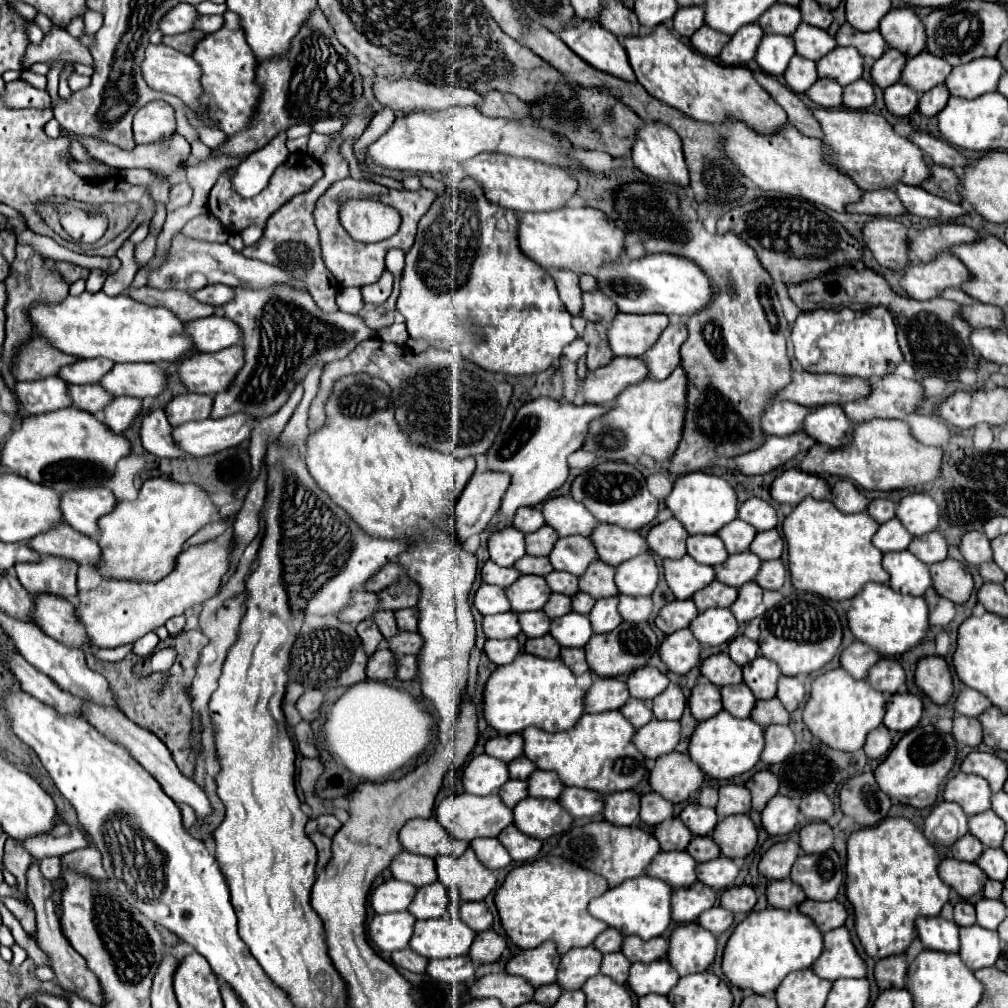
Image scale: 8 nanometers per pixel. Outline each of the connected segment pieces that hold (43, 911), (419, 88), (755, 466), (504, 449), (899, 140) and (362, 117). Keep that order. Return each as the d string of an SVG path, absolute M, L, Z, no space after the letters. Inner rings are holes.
M38 862L32 864L32 868L28 870L28 898L34 906L34 912L36 912L36 940L38 940L38 946L44 948L44 952L52 958L52 970L56 972L56 978L60 982L62 988L68 988L72 992L76 992L78 996L82 998L88 998L92 1000L94 1004L102 1006L102 990L100 990L100 984L96 980L96 976L86 968L86 962L80 954L74 952L74 948L68 944L68 940L64 940L62 932L60 932L60 922L58 922L58 916L56 916L56 902L52 900L52 894L54 894L54 886L50 880L44 880L44 876L40 874L38 870Z
M376 76L374 84L372 84L372 90L374 90L376 100L382 106L388 106L394 112L404 112L404 114L410 114L410 112L416 112L416 110L444 110L444 108L458 106L458 104L460 106L478 106L482 102L482 96L474 90L468 90L468 88L462 88L462 86L448 86L448 84L432 84L428 80L404 78L404 76L394 78L394 80Z
M794 432L790 436L766 436L764 444L754 452L746 452L734 458L736 470L750 476L750 474L766 474L796 454L808 452L808 448L816 444L808 434Z
M538 398L526 402L516 412L516 418L512 422L514 426L510 426L502 438L496 438L492 448L486 452L490 472L510 474L510 486L502 496L498 516L510 522L518 508L536 506L544 502L550 492L560 488L568 478L566 458L572 452L580 450L588 432L588 424L606 410L608 408L594 404L582 404L582 406L574 406L568 402L560 404L552 398Z
M818 108L814 110L814 116L822 128L822 146L826 148L824 152L824 162L832 168L838 168L846 176L850 176L860 190L878 190L878 188L892 188L894 184L912 184L918 186L922 180L928 178L928 164L924 162L924 156L918 146L914 146L908 138L898 136L892 126L884 120L880 114L864 112L864 110L826 110Z
M352 111L352 117L350 122L342 128L340 132L340 140L334 144L332 150L326 150L318 162L320 166L324 168L324 178L318 180L308 192L304 194L298 194L294 196L290 202L286 202L282 208L278 208L266 222L266 230L264 230L264 236L252 244L252 246L246 246L242 250L242 256L246 258L256 258L256 260L262 260L262 262L268 262L268 264L274 264L274 266L280 266L282 270L290 272L294 278L298 280L304 280L306 286L308 286L308 292L312 294L314 302L318 304L320 310L324 312L334 312L338 310L336 308L336 292L338 292L338 282L334 280L334 276L328 272L328 268L324 266L322 262L322 256L320 256L320 244L318 244L318 232L316 232L316 226L314 226L314 218L312 218L312 208L318 200L320 194L324 194L328 188L336 180L342 180L342 178L348 178L350 172L348 172L348 164L346 160L342 158L340 154L340 144L344 138L358 138L362 136L364 128L368 126L370 118L372 118L372 112L366 112L366 114L356 114Z

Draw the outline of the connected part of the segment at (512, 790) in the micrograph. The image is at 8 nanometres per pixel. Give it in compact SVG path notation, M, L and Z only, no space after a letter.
M508 780L508 784L504 784L498 790L498 794L508 808L514 808L520 800L528 796L528 782L526 780Z

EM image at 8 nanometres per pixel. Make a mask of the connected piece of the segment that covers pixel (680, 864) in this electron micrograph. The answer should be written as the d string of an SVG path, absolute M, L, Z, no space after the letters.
M660 852L648 866L648 876L668 882L672 888L686 888L696 882L698 862L688 852Z

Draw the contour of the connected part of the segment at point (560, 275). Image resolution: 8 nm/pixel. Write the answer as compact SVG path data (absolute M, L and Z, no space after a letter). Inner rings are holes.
M548 270L548 274L556 282L560 300L564 302L566 310L572 316L578 316L580 314L580 294L582 294L582 290L578 286L578 276L574 272L564 272L564 270L556 270L556 272Z

